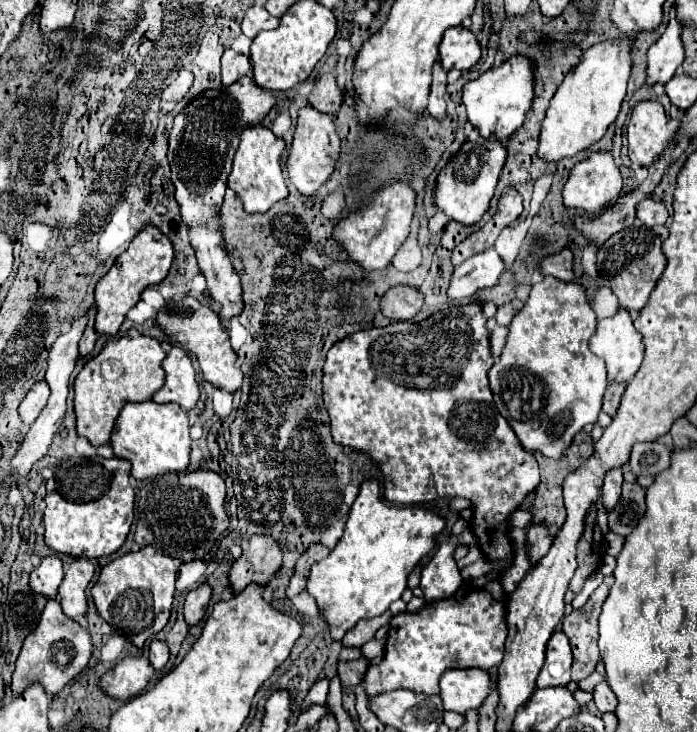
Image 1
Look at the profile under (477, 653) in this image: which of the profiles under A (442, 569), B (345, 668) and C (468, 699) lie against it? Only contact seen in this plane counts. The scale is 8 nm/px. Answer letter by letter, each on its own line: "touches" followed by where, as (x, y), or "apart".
A: touches (446, 597)
B: touches (365, 672)
C: touches (459, 668)

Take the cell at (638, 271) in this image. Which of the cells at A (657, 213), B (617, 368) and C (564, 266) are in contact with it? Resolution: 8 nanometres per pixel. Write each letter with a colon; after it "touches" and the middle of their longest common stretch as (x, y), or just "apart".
A: touches (643, 223)
B: touches (626, 309)
C: apart

